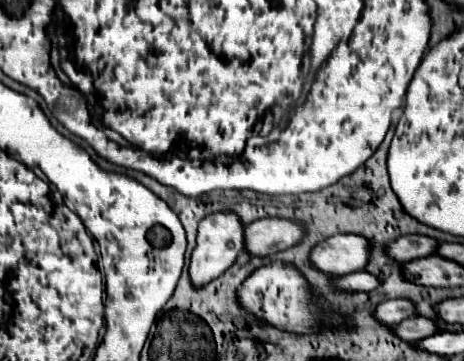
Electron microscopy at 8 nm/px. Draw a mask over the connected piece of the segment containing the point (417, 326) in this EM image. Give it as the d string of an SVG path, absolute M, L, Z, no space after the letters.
M413 315L413 317L407 317L405 321L401 321L399 325L395 325L395 333L413 343L413 341L419 341L419 339L425 339L425 337L431 337L439 331L439 319L427 319L427 317L419 317L419 315Z

